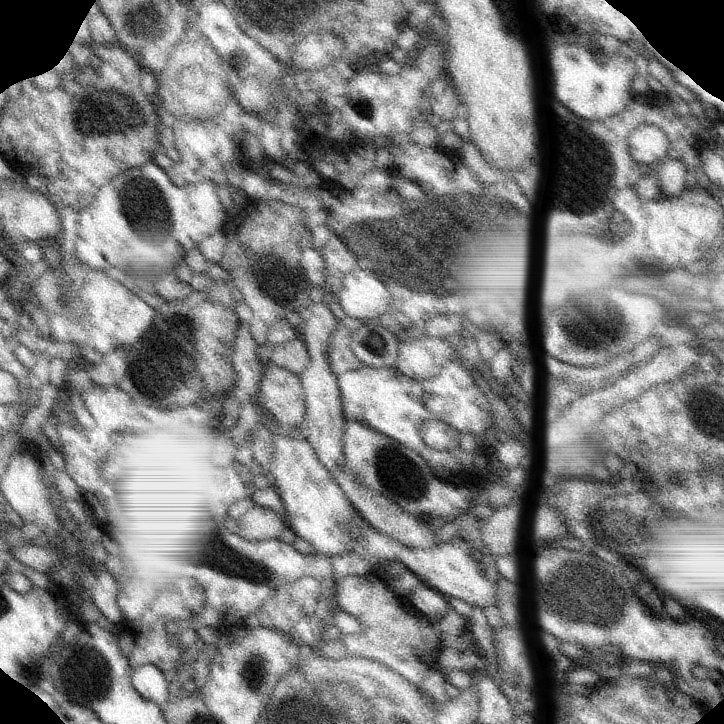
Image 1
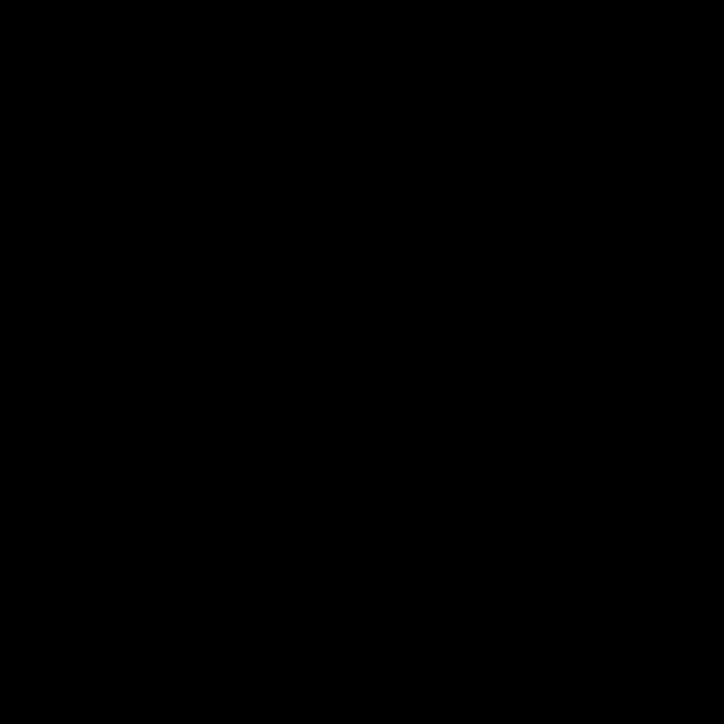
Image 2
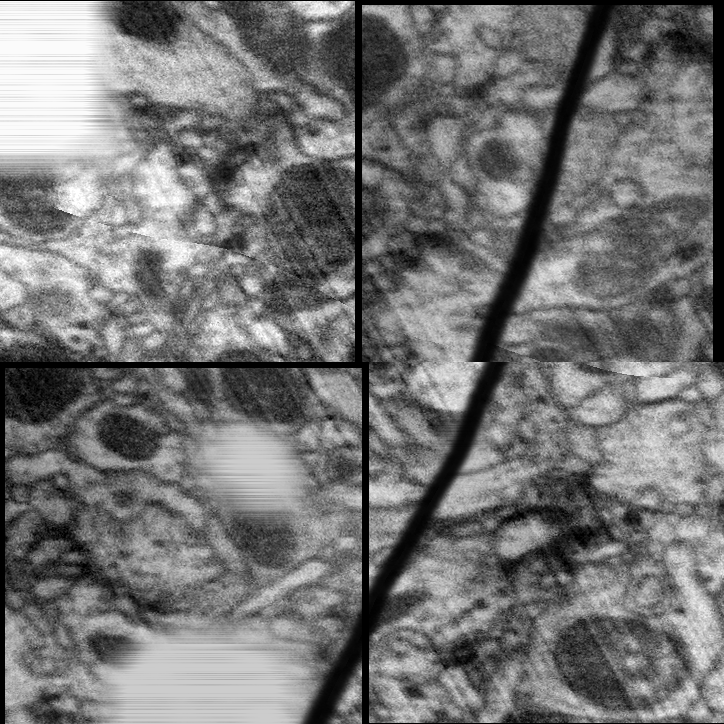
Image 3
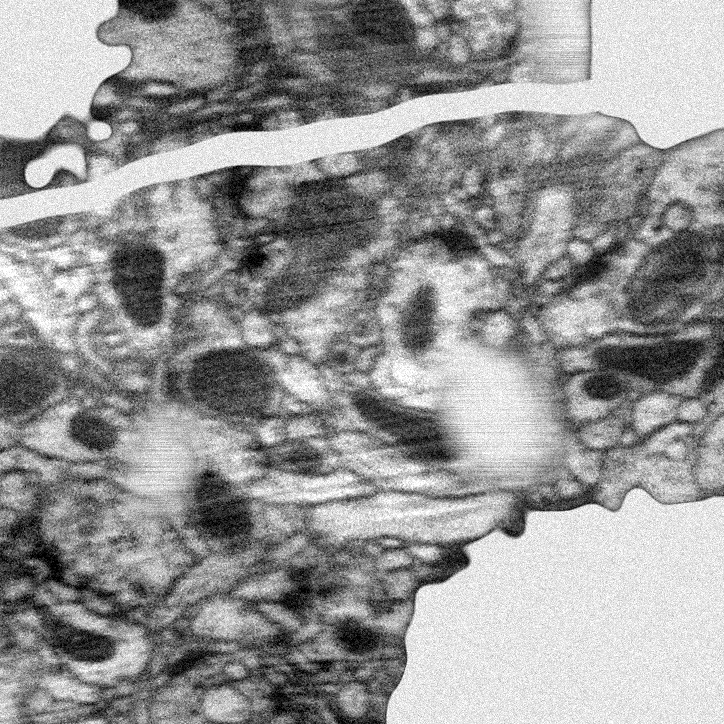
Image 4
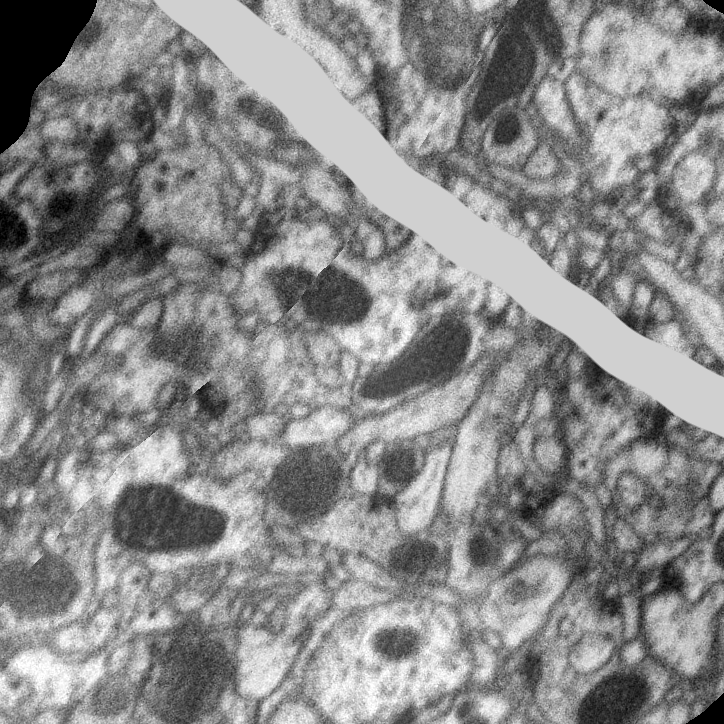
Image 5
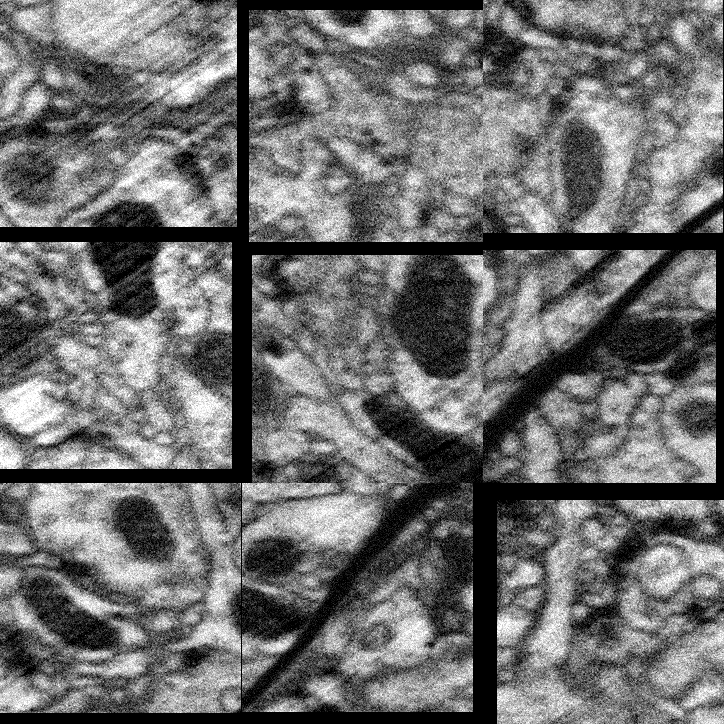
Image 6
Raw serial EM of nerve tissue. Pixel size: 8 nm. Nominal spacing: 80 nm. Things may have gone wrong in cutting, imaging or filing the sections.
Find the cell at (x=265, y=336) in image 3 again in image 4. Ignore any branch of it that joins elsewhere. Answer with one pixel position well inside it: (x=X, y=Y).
(x=258, y=329)

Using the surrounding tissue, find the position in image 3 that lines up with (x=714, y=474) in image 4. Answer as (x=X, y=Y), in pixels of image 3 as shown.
(x=719, y=452)

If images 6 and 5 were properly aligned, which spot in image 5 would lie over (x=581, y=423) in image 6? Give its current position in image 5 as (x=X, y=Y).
(x=563, y=156)

